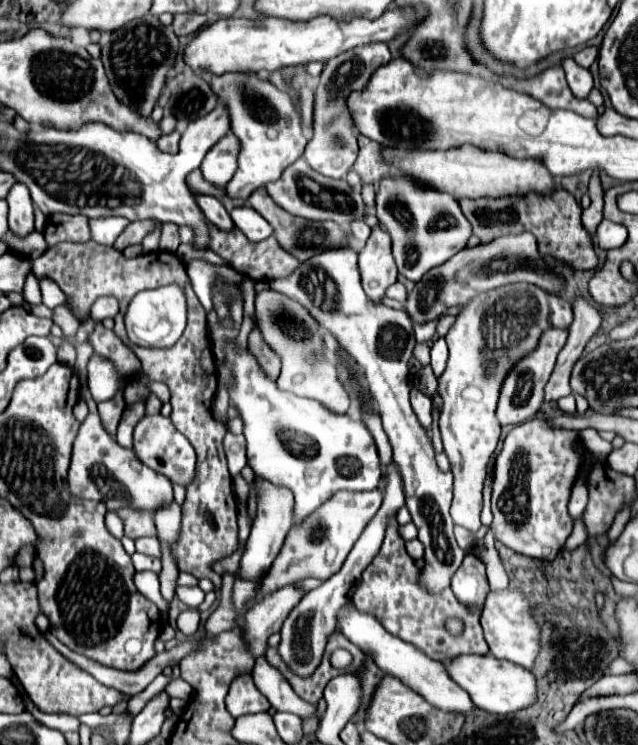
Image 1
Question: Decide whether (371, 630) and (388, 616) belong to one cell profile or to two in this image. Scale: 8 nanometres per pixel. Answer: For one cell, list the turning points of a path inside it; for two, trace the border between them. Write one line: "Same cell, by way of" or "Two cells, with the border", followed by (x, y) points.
Two cells, with the border (350, 601), (352, 601), (356, 609), (375, 616), (383, 625), (383, 628), (388, 630), (393, 636), (398, 636), (401, 640), (414, 644), (427, 655)

